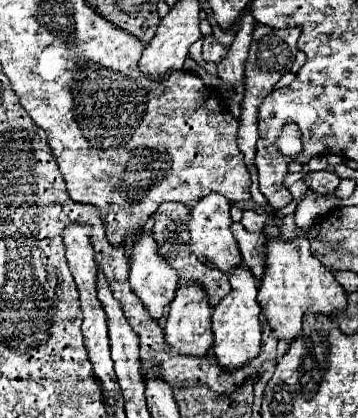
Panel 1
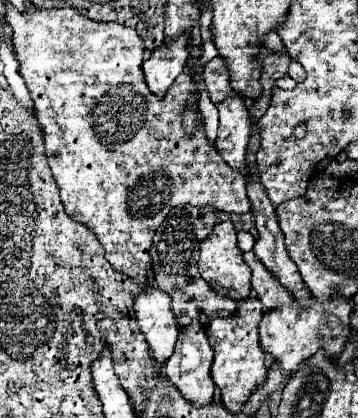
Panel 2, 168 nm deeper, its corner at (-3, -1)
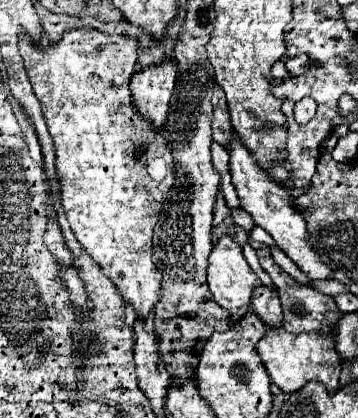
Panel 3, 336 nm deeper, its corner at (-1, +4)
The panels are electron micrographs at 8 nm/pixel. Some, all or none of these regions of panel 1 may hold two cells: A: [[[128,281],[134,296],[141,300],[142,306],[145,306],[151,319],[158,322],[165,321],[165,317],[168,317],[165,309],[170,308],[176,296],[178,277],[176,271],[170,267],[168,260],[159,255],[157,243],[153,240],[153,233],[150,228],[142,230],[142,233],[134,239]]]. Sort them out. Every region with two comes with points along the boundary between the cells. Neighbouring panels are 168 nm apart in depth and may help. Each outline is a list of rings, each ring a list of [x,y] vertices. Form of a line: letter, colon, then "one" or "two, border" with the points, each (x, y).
A: one

